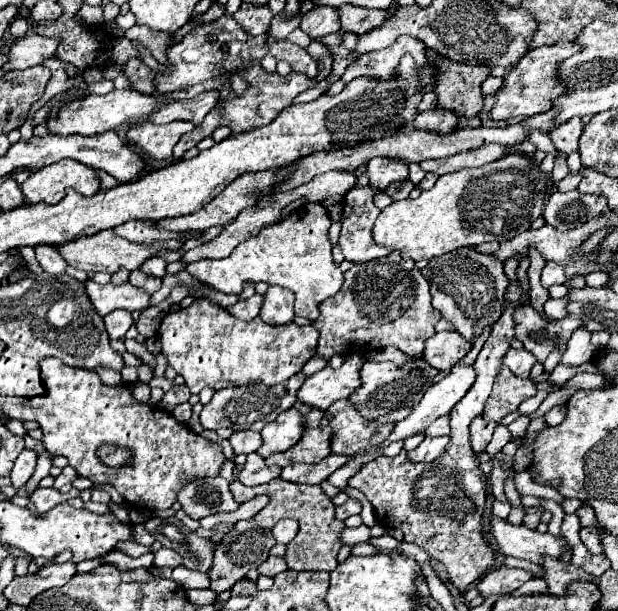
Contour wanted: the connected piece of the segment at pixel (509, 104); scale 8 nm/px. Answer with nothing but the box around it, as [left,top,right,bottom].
[491,43,581,121]

